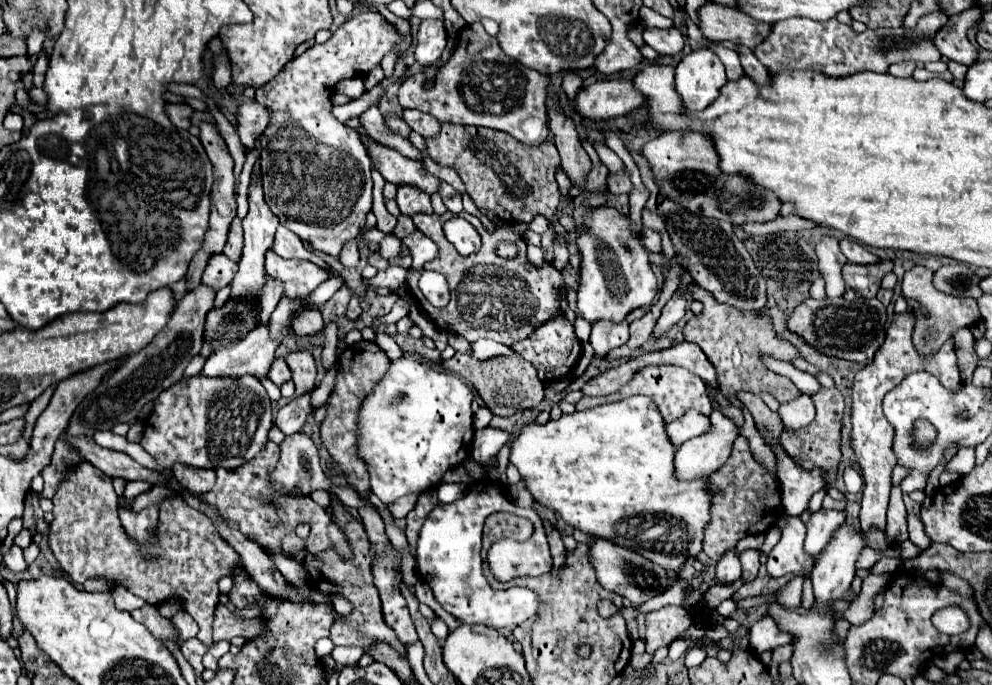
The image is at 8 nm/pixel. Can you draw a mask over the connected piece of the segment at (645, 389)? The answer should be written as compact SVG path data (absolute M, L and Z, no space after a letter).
M647 366L645 370L639 370L639 374L635 374L635 378L633 378L633 382L629 382L629 386L623 386L617 394L603 396L603 398L583 396L583 398L575 404L575 408L577 408L577 410L589 410L589 408L595 408L595 406L601 406L601 404L607 404L607 402L617 402L617 400L635 396L635 394L649 396L649 398L655 402L655 406L659 408L665 424L669 424L669 422L673 422L673 420L679 420L679 418L681 418L687 410L691 410L691 408L699 410L699 412L705 414L705 416L711 414L711 402L709 402L707 392L705 392L705 382L703 382L701 378L697 378L695 374L691 374L689 370L679 368L679 366Z

